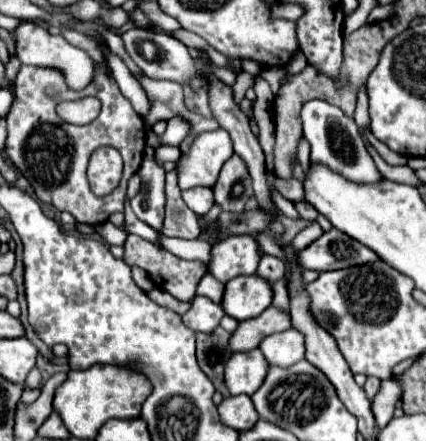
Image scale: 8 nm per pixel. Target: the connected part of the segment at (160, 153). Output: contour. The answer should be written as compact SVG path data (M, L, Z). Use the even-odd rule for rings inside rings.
M159 147L155 149L155 161L157 165L165 165L167 161L177 161L179 157L179 147ZM171 153L173 153L173 159L171 159Z

